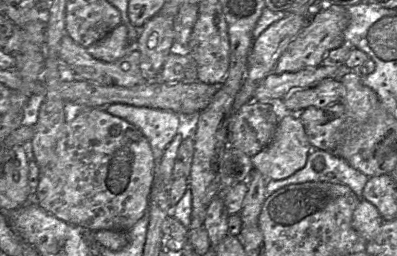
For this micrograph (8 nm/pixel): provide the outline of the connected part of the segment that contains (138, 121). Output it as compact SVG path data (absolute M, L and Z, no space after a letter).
M127 104L107 105L104 110L141 131L150 144L155 165L178 132L179 115L173 111Z

